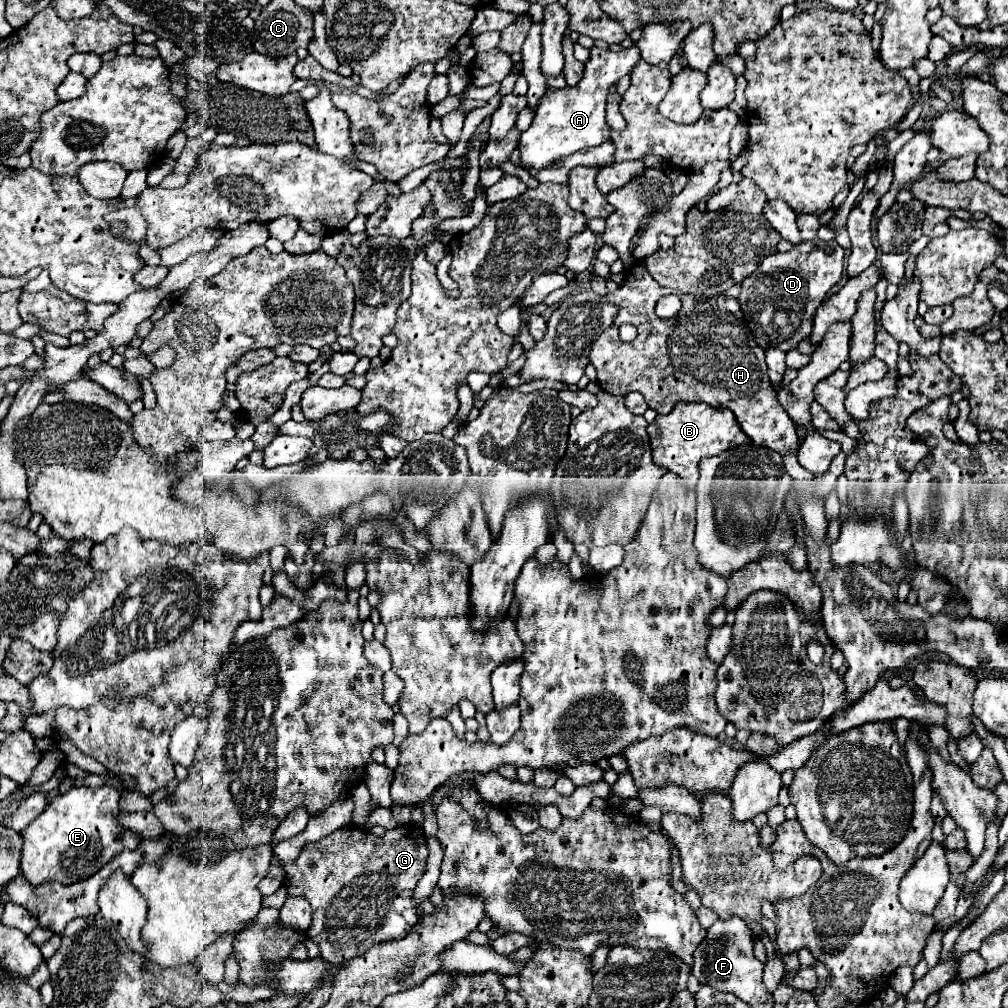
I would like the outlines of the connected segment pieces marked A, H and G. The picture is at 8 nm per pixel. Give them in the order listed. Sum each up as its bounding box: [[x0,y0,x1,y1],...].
[[520,46,640,168],[590,262,798,454],[282,824,426,964]]

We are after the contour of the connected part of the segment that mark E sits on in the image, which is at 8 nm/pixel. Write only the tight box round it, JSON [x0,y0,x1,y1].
[22,786,140,884]

